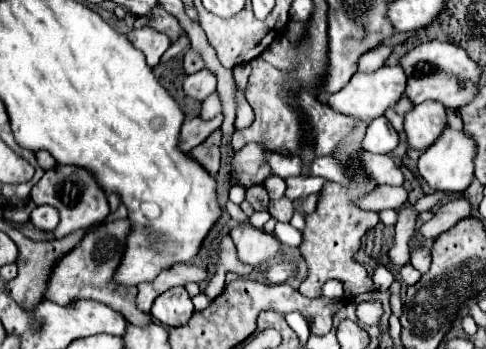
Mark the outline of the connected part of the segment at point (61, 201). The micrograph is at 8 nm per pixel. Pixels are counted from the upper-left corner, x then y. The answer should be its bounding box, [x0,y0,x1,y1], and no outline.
[30,163,110,241]

